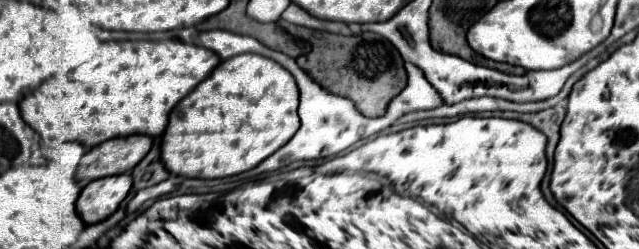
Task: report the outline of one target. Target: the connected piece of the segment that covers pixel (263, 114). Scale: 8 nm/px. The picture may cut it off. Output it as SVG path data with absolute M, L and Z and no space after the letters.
M257 54L223 60L169 116L161 158L171 174L225 178L247 172L283 148L299 128L299 92L293 74Z

